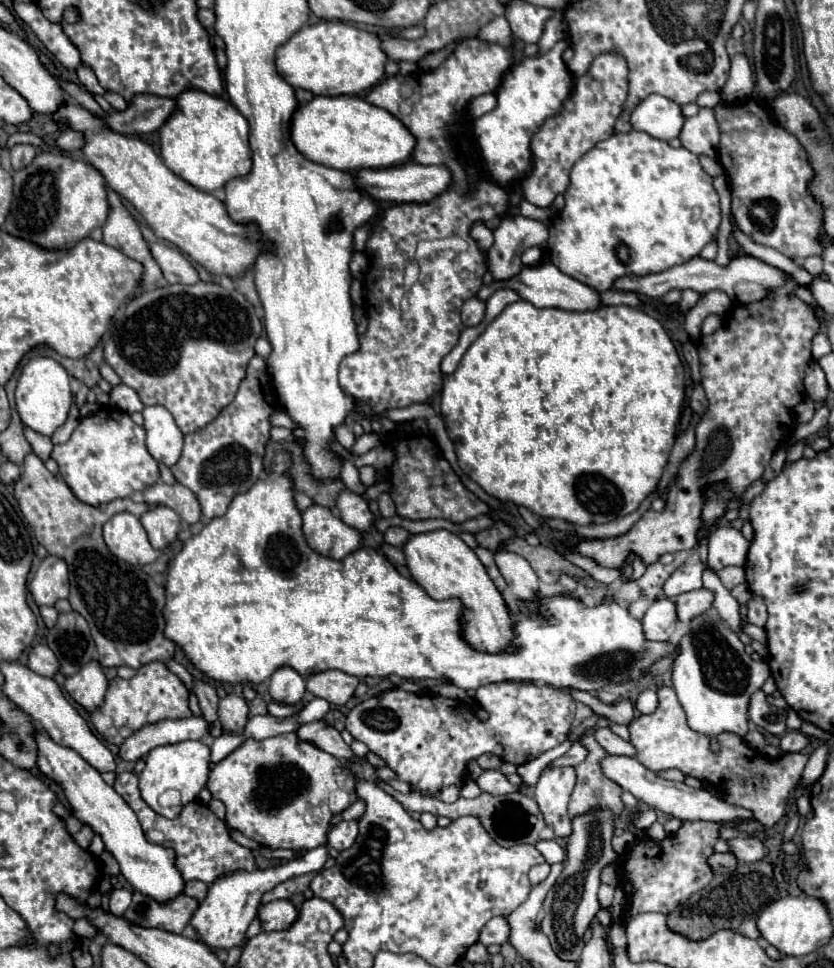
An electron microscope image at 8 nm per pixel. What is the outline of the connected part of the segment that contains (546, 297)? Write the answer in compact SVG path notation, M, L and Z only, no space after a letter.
M541 263L541 265L533 265L533 267L523 267L521 273L517 277L509 279L509 281L503 281L503 283L493 281L491 285L481 287L477 297L481 301L487 301L493 291L503 289L503 287L515 289L525 301L533 303L535 307L557 307L557 309L567 309L567 311L595 311L595 309L603 307L599 291L595 291L593 287L583 285L581 281L561 273L557 267L553 267L553 263Z

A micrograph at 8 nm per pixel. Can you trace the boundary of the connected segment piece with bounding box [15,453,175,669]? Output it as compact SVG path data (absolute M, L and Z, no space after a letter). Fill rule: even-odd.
M31 453L25 457L23 475L15 483L15 499L31 525L37 541L69 565L73 611L83 615L93 631L93 639L103 667L133 667L139 669L151 661L169 661L175 653L175 643L163 635L165 619L161 609L165 605L163 587L153 581L141 567L133 567L109 553L101 539L101 527L121 511L141 515L155 505L135 503L133 499L115 499L107 509L99 509L79 501L61 477L51 475L43 461Z

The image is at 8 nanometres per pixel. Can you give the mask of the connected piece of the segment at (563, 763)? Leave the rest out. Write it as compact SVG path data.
M573 743L571 749L569 749L563 757L551 761L547 767L567 767L567 765L569 765L569 767L575 767L575 765L579 765L579 763L585 759L585 755L587 755L585 747L581 747L579 743Z

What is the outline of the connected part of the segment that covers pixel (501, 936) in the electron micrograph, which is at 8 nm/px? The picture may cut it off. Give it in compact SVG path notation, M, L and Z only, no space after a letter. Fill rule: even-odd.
M493 917L493 919L489 919L489 923L485 923L485 927L479 935L479 941L483 945L493 945L493 943L503 945L509 939L509 933L511 933L509 921L505 917Z

